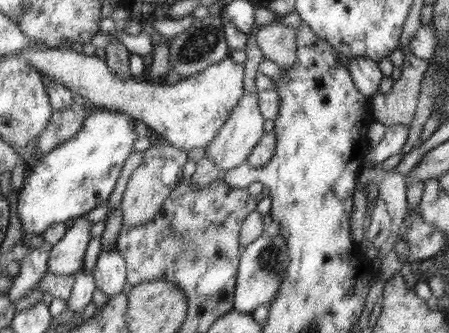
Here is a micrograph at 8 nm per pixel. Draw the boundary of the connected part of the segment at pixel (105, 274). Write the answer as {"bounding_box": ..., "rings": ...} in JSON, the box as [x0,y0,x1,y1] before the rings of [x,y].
{"bounding_box":[92,248,127,297],"rings":[[[118,248],[101,251],[92,275],[103,294],[109,297],[121,294],[127,284],[127,261]]]}

